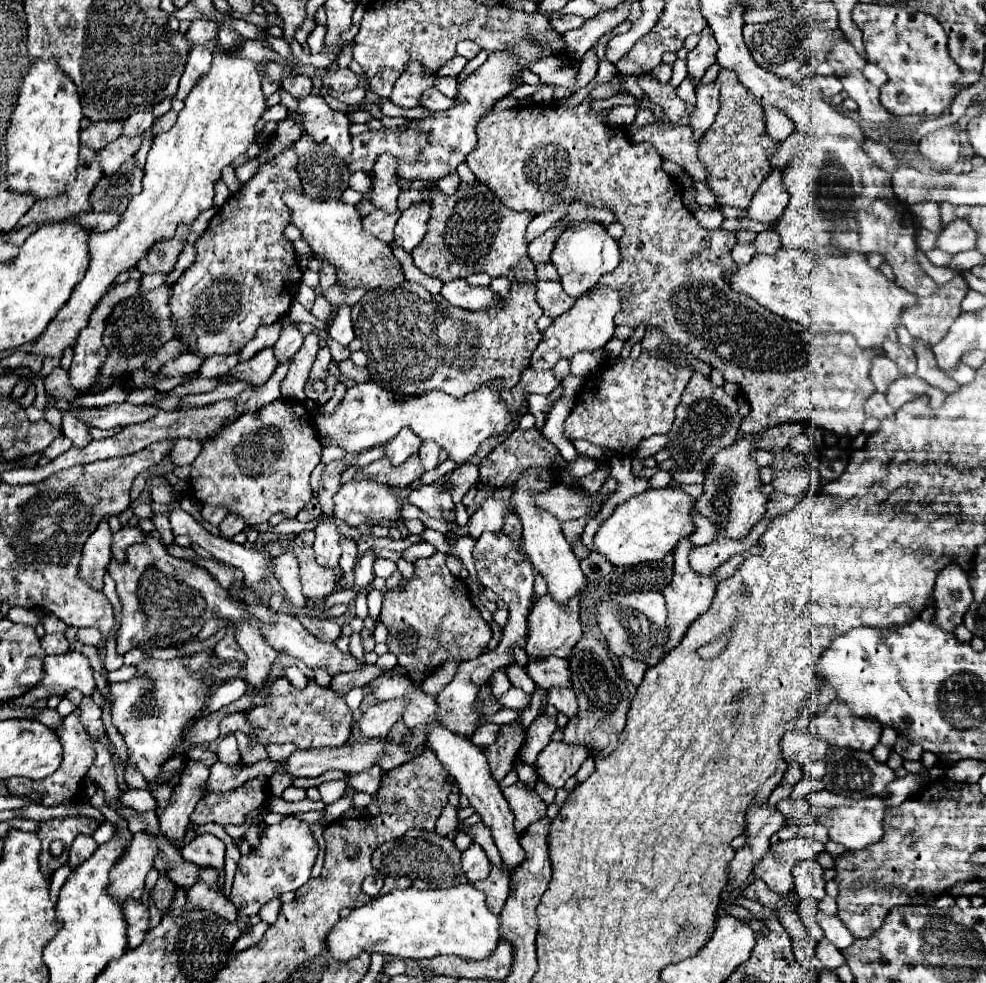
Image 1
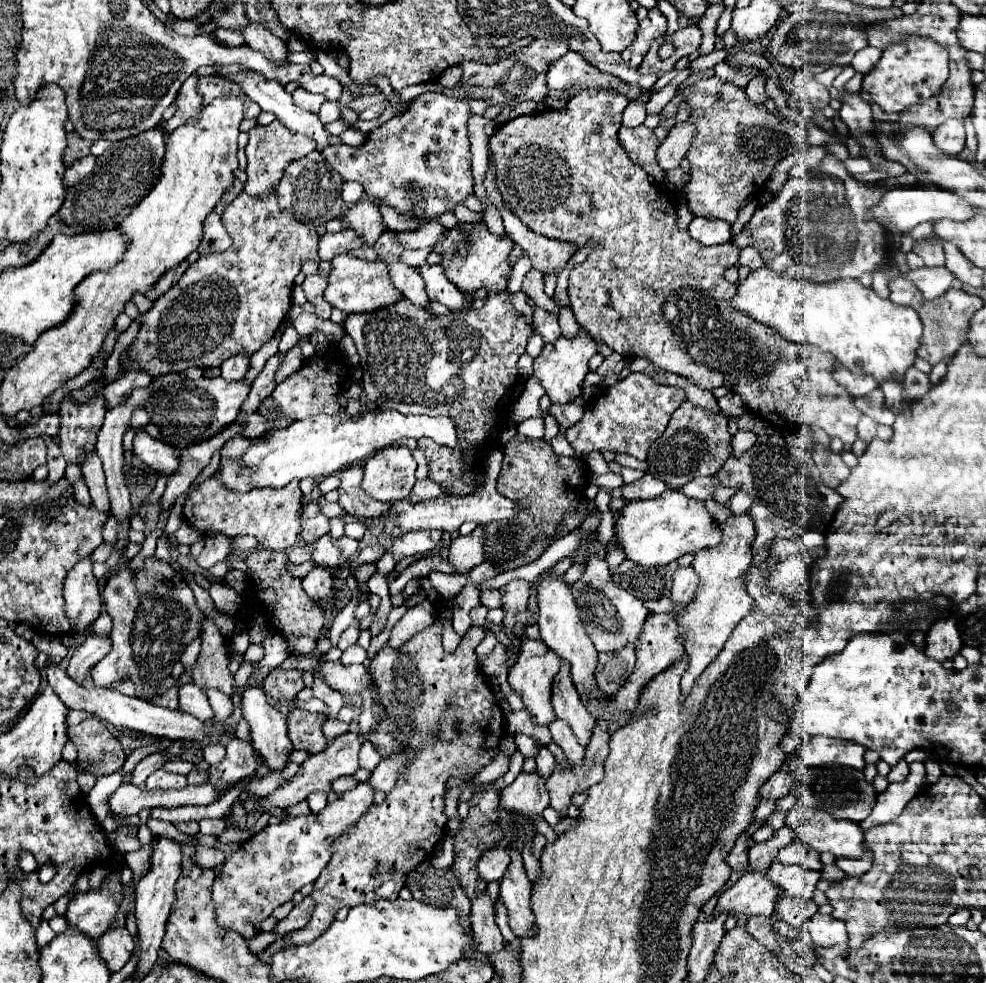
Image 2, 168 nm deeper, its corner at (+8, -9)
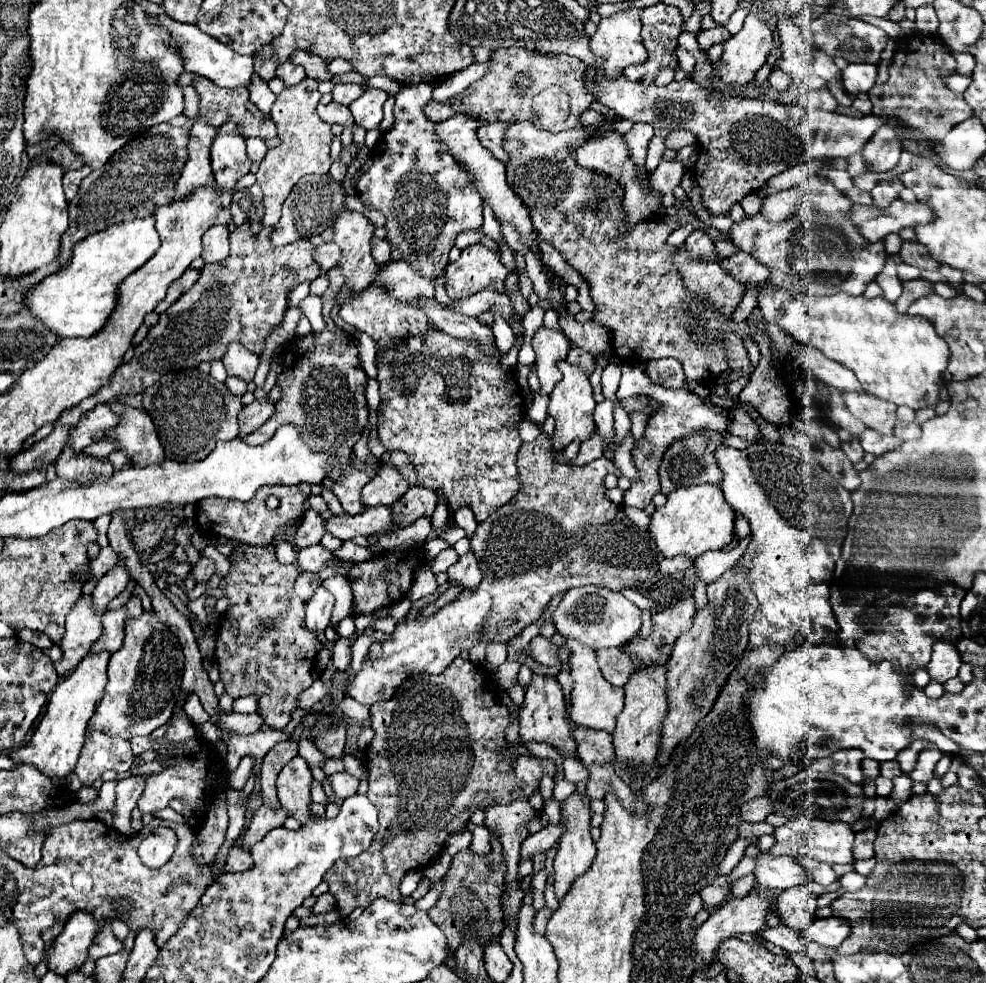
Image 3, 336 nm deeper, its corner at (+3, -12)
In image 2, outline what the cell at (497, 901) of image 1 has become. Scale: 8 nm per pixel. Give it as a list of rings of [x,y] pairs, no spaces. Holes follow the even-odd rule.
[[[486,893],[472,899],[470,923],[472,923],[476,947],[480,953],[492,955],[492,951],[500,951],[500,947],[504,947],[502,933],[494,921],[494,907]]]

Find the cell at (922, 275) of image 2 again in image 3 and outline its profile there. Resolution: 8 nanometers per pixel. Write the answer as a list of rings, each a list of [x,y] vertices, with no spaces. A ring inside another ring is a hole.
[[[917,278],[917,280],[903,282],[903,294],[901,294],[901,298],[895,302],[895,306],[897,306],[899,312],[907,312],[909,304],[911,304],[915,298],[925,296],[925,294],[931,294],[931,292],[935,292],[935,290],[933,290],[933,282],[929,282],[929,280]]]

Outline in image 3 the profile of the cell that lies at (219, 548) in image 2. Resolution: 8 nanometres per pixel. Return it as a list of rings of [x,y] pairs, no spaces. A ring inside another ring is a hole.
[[[201,558],[195,566],[193,566],[193,574],[197,582],[209,580],[215,574],[215,562],[211,558]]]

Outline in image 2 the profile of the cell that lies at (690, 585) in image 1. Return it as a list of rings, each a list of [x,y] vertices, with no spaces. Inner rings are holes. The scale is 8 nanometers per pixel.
[[[670,613],[648,615],[648,619],[640,631],[640,639],[636,641],[636,667],[634,667],[632,675],[628,677],[628,681],[618,689],[618,693],[614,697],[614,707],[618,711],[628,713],[628,717],[634,717],[642,689],[656,677],[656,673],[662,673],[668,667],[672,667],[676,661],[680,661],[682,655],[684,655],[684,649],[682,649],[680,637],[678,637],[676,619]]]

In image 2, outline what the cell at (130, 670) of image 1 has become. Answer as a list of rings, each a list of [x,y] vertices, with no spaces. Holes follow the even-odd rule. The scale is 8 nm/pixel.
[[[182,685],[180,687],[180,711],[194,715],[202,723],[214,721],[214,711],[208,703],[206,693],[196,685]]]

